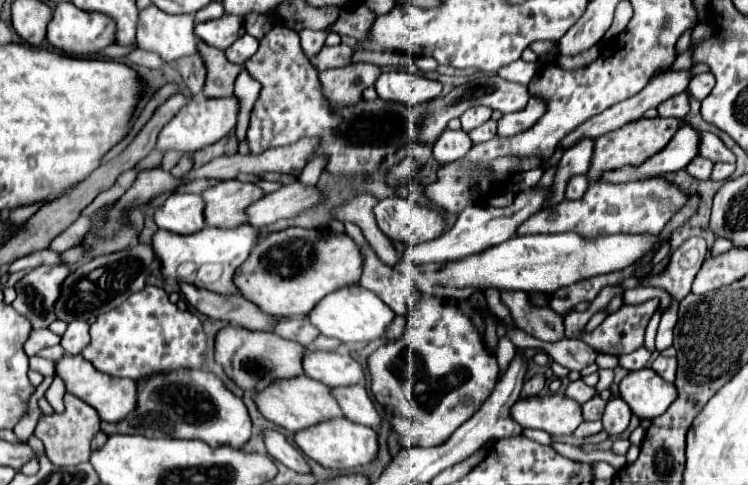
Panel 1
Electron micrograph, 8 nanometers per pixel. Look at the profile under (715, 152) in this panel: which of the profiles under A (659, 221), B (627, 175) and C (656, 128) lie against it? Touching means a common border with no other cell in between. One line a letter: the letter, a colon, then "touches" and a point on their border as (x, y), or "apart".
A: apart
B: touches (699, 142)
C: apart

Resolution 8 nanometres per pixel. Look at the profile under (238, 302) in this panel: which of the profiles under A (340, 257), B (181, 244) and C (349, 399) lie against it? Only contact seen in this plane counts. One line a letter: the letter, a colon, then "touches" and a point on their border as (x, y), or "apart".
A: touches (258, 306)
B: touches (206, 289)
C: apart

